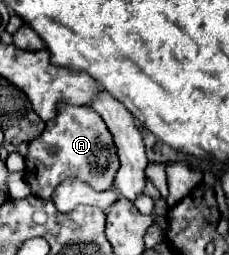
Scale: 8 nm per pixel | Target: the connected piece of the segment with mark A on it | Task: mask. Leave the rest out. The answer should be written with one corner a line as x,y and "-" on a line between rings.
61,104
57,116
47,122
41,136
29,142
29,152
25,158
25,182
39,198
51,198
53,190
67,178
87,182
95,190
109,190
113,188
117,168
117,148
101,116
97,116
91,106

